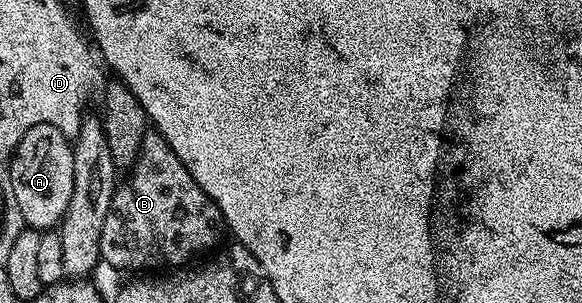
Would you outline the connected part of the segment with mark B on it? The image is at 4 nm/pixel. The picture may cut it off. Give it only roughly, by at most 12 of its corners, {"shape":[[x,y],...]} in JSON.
{"shape":[[156,130],[113,195],[122,273],[212,252],[221,210]]}

